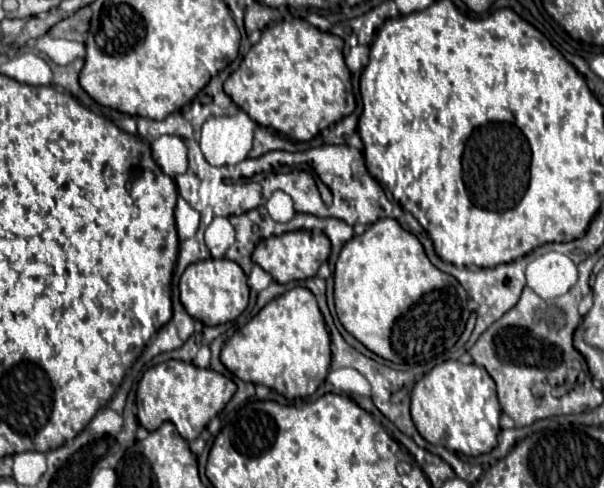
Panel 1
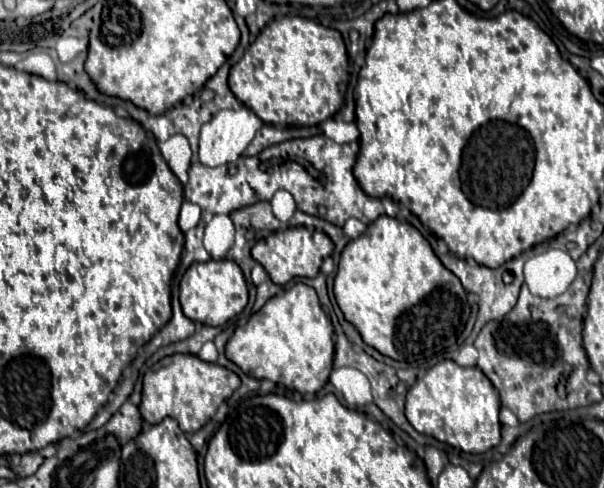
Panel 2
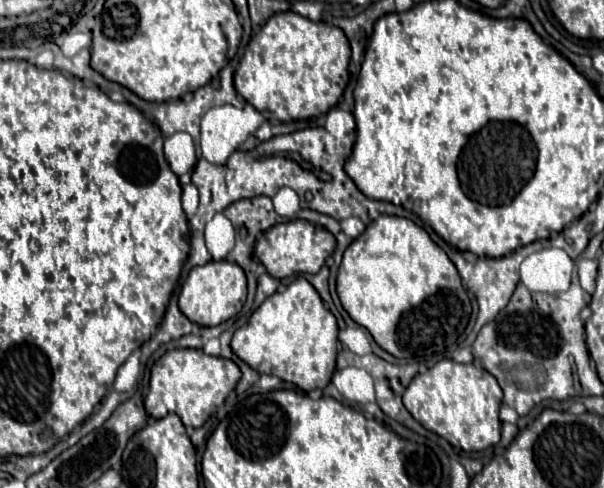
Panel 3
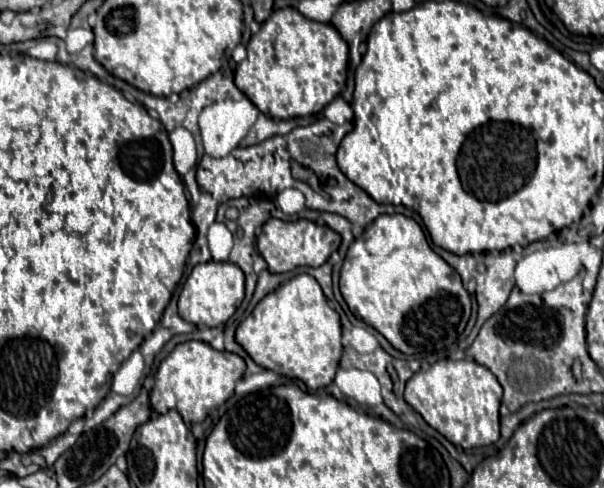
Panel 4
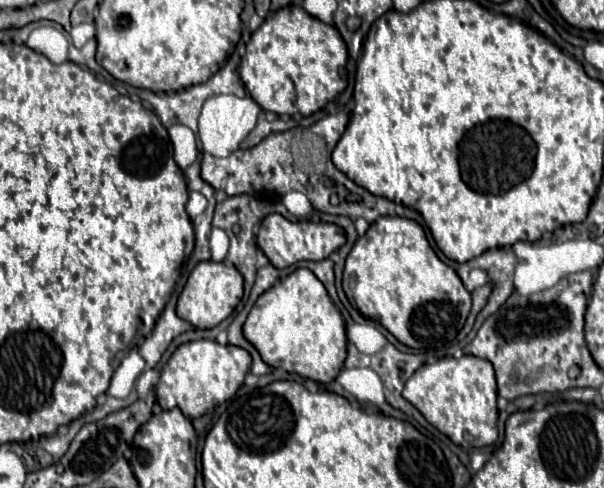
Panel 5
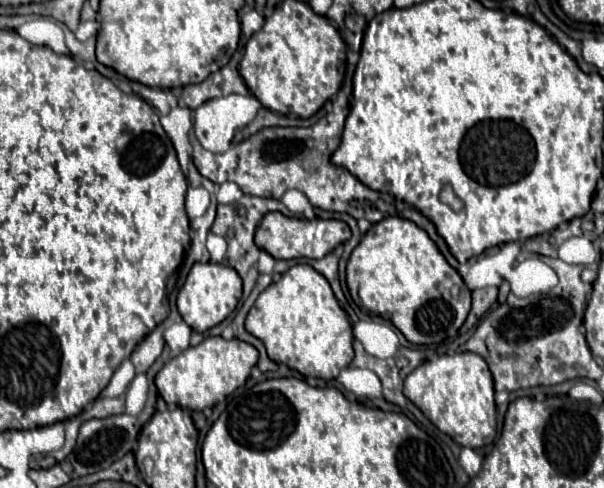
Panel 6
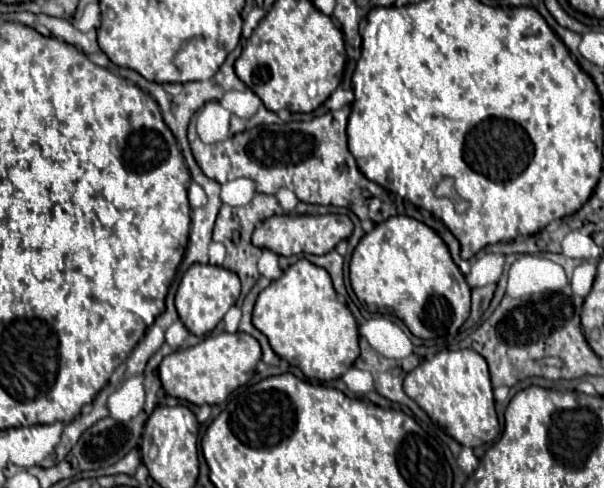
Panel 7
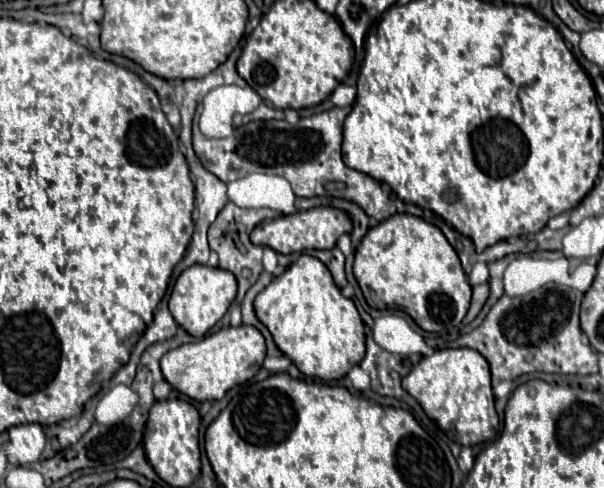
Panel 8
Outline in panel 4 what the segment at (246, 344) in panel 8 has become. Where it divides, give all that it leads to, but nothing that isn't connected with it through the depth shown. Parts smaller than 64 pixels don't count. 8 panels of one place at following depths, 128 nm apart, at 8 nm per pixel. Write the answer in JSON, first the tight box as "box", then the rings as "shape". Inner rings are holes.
{"box":[150,340,244,424],"shape":[[[198,340],[182,342],[162,360],[156,372],[156,384],[150,392],[150,404],[160,414],[170,408],[178,410],[186,424],[202,422],[212,408],[222,406],[234,394],[234,386],[244,370],[244,360],[232,352],[218,352],[210,344]]]}

